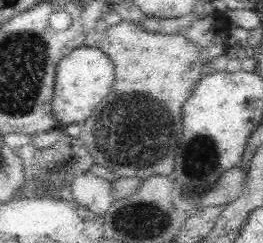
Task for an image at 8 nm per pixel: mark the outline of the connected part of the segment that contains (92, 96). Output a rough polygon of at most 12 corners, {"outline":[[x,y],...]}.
{"outline":[[82,45],[56,67],[52,113],[82,124],[110,94],[112,60]]}

